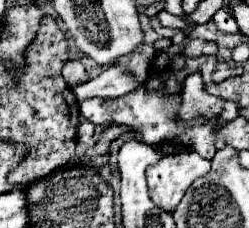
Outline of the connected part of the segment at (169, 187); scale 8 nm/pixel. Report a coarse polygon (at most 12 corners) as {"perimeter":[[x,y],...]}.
{"perimeter":[[197,153],[167,155],[147,169],[155,205],[173,211],[207,175]]}

